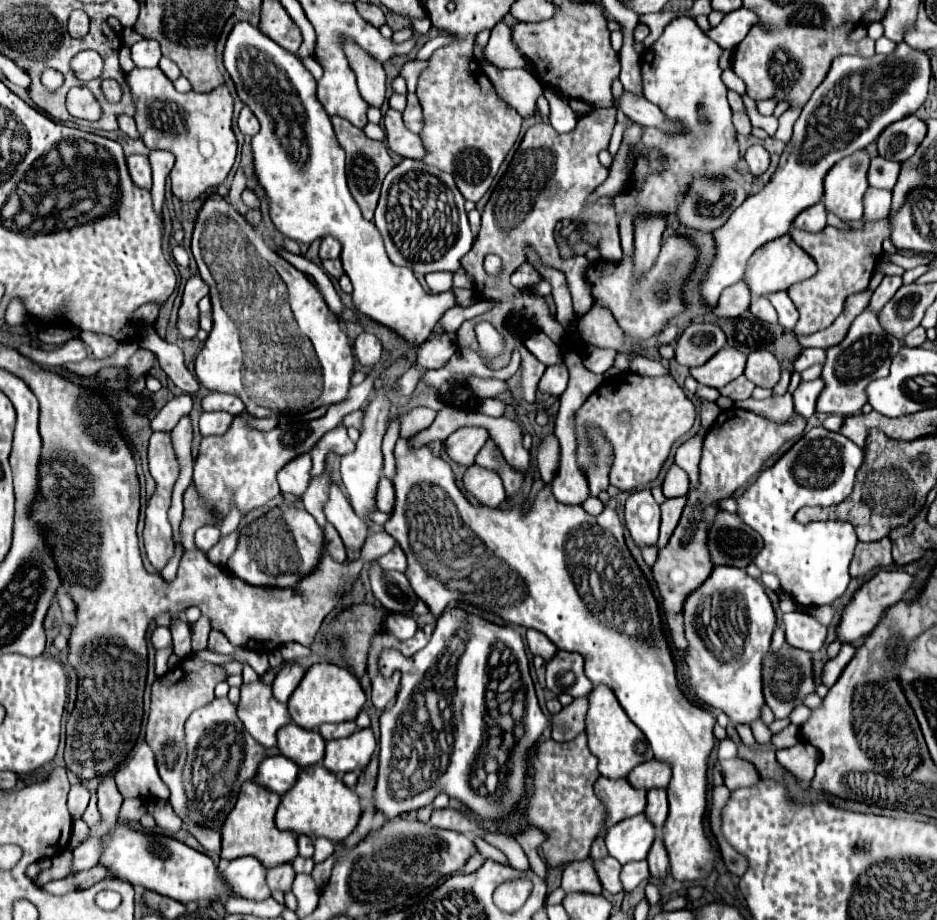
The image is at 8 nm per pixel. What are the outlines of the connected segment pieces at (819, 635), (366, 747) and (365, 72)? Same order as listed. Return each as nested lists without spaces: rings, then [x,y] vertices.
[[[792,611],[782,615],[782,629],[786,643],[804,651],[818,651],[826,639],[826,627],[820,625],[812,615],[802,611]]]
[[[358,729],[346,739],[332,739],[326,743],[324,767],[336,775],[348,771],[362,771],[376,749],[372,729]]]
[[[342,37],[342,45],[350,67],[356,73],[360,95],[368,105],[380,109],[386,101],[386,73],[382,63],[374,61],[374,57],[370,57],[350,37]]]

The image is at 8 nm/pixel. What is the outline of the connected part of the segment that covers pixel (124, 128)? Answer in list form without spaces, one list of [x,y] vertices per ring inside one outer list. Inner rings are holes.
[[[120,117],[118,119],[118,123],[120,123],[120,131],[122,133],[126,133],[128,137],[132,137],[132,139],[140,139],[140,133],[138,133],[138,129],[136,129],[136,123],[134,123],[134,119],[132,117]]]

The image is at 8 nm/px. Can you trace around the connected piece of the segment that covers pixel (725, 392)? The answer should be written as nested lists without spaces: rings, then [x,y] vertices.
[[[742,375],[742,377],[738,377],[736,381],[730,381],[730,385],[722,387],[722,389],[720,389],[720,395],[722,395],[722,397],[728,397],[728,399],[732,399],[732,401],[742,401],[742,399],[748,399],[748,397],[752,395],[752,389],[754,389],[754,387],[756,387],[756,385]]]

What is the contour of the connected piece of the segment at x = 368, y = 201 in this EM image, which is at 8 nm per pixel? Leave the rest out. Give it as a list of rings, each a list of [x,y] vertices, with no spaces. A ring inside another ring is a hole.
[[[332,117],[332,125],[334,125],[334,131],[336,131],[340,147],[346,151],[346,175],[348,175],[350,193],[356,199],[356,203],[360,205],[364,219],[372,221],[374,209],[376,209],[376,203],[378,203],[378,197],[380,197],[382,181],[384,181],[386,173],[394,167],[394,161],[390,159],[388,149],[386,149],[384,143],[368,139],[364,135],[364,131],[354,127],[354,125],[350,125],[350,121],[346,121],[342,117]]]

